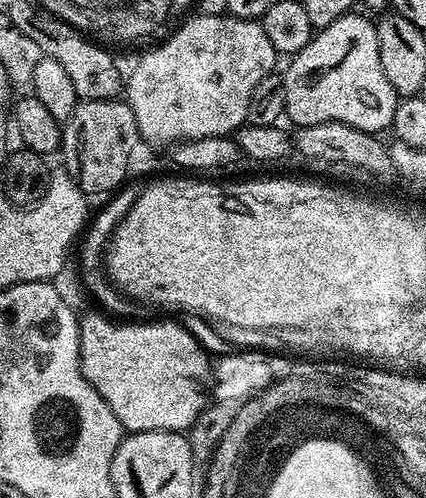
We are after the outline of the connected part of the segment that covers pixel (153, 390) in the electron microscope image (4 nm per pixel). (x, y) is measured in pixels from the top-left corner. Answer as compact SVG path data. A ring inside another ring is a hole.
M95 313L83 315L80 318L80 367L86 380L98 392L98 396L102 396L102 400L106 400L106 404L110 404L110 412L114 412L114 416L118 416L121 427L128 432L137 430L187 431L193 423L193 414L196 410L200 410L200 395L206 392L206 379L210 374L210 358L208 362L208 354L200 347L199 340L190 331L183 330L176 322L136 322L137 320L132 320L127 324L121 324L103 313Z

